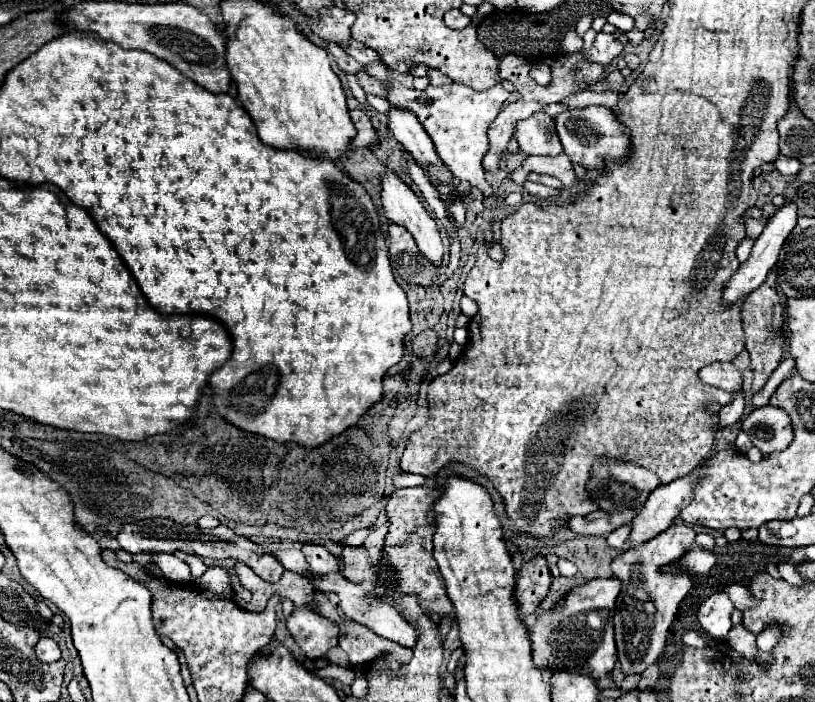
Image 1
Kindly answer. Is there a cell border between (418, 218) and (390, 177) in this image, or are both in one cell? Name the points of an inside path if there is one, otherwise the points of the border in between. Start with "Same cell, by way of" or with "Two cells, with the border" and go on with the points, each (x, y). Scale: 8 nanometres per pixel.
Same cell, by way of (402, 199)

